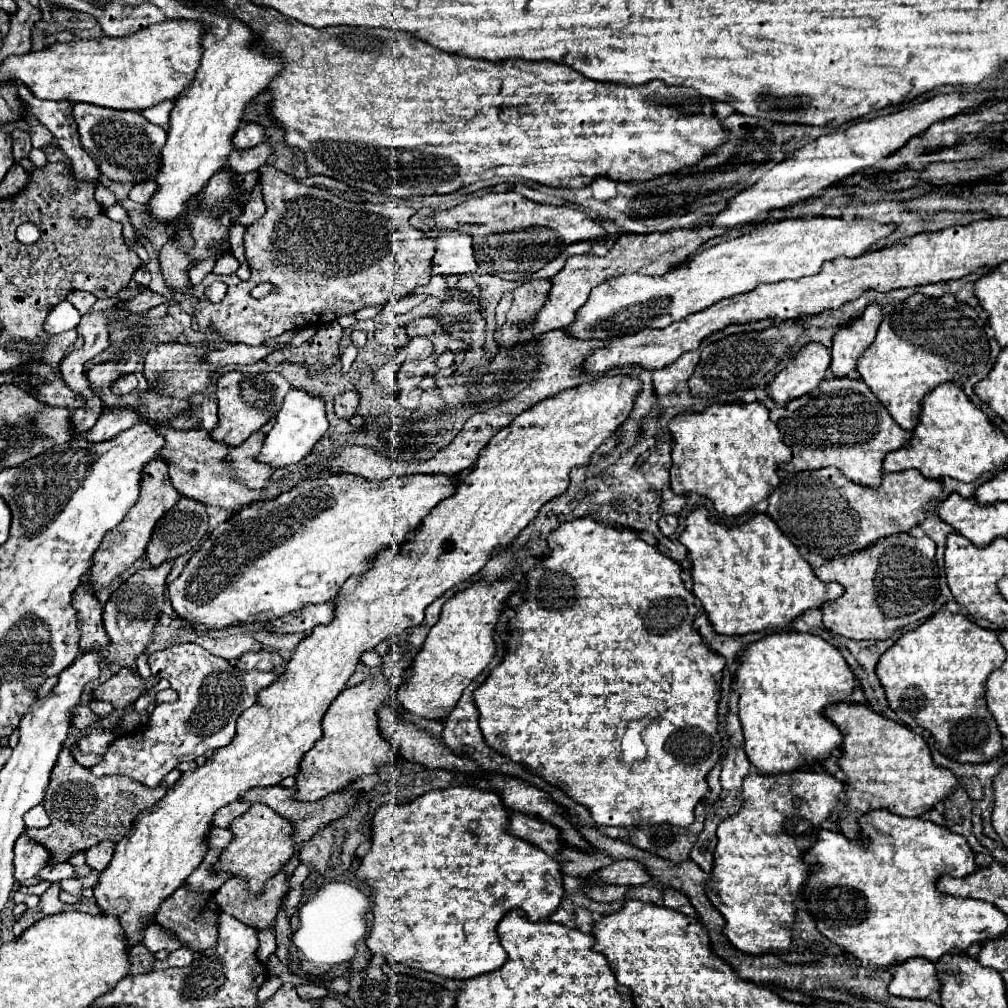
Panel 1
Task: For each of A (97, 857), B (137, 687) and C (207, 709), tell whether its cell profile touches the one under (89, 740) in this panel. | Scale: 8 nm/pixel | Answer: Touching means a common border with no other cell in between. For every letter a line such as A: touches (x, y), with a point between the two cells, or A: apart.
A: apart
B: apart
C: touches (107, 747)

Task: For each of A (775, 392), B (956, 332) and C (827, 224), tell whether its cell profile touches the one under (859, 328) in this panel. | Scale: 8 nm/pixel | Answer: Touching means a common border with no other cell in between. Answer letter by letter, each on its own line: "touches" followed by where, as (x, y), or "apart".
A: touches (830, 360)
B: touches (870, 344)
C: apart

